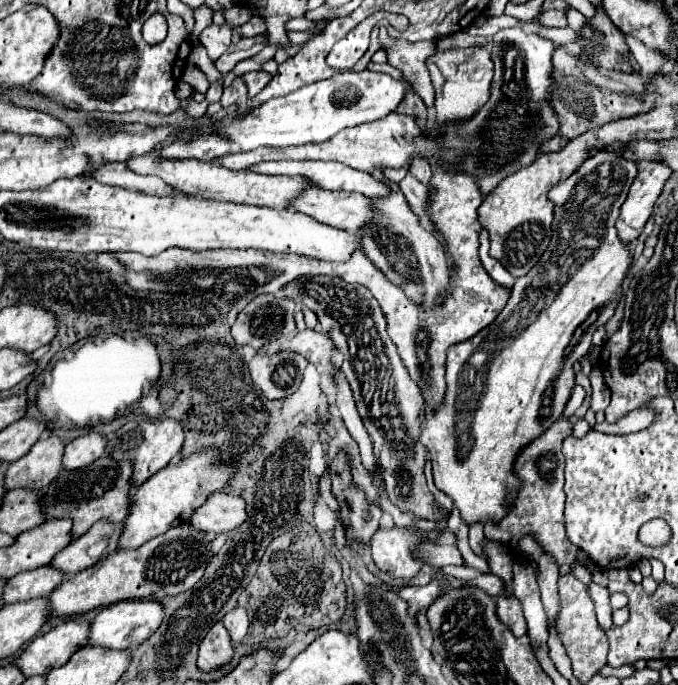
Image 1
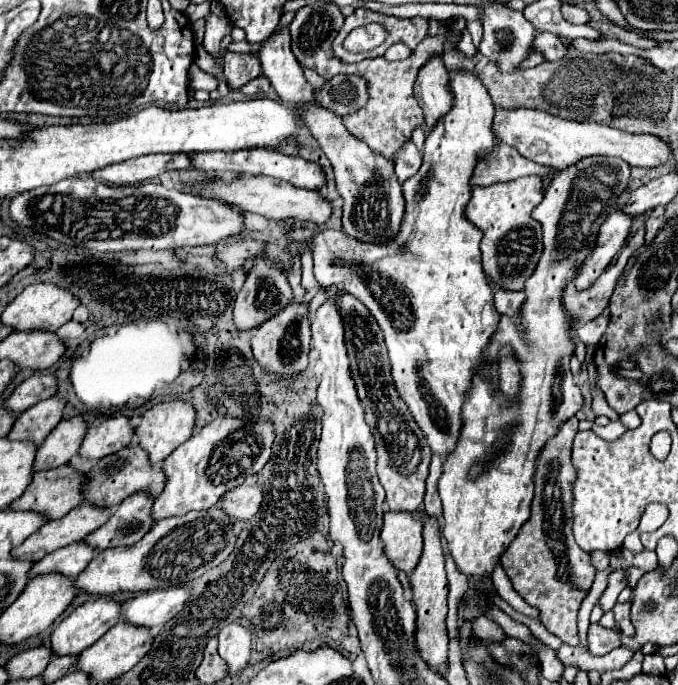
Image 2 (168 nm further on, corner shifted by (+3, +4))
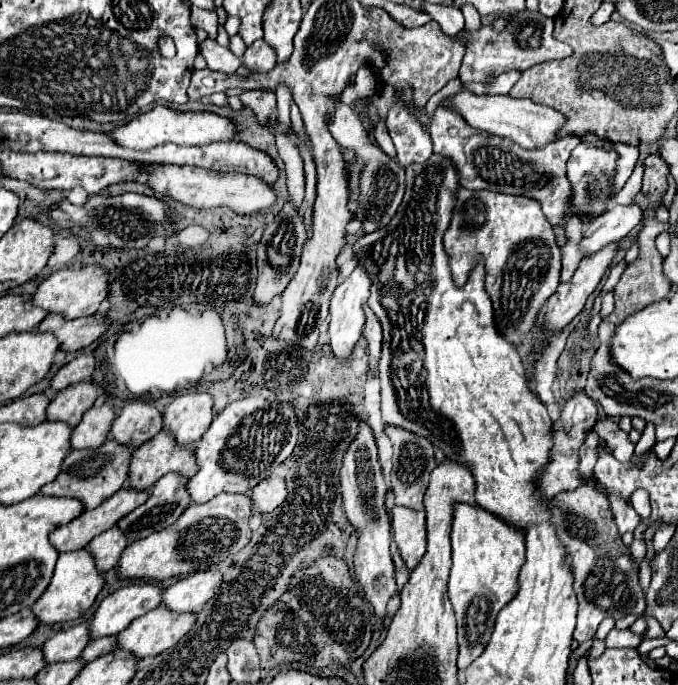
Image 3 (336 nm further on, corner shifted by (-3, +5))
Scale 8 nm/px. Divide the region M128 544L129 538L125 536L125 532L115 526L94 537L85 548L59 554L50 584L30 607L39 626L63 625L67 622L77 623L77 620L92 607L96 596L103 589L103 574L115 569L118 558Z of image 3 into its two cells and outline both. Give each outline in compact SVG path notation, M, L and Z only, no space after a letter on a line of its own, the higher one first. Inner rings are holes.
M115 526L94 537L85 548L92 556L96 570L100 574L106 574L107 571L115 569L118 558L128 544L129 538L125 536L125 532Z
M86 548L59 554L53 577L46 590L30 607L39 626L63 625L77 620L95 603L96 596L104 586L103 574L96 570L92 556Z

